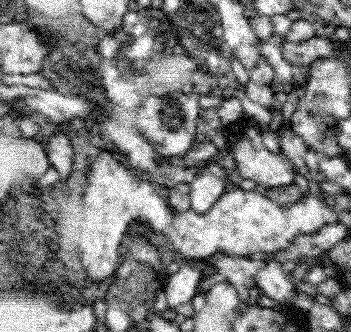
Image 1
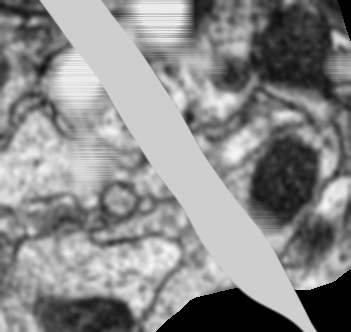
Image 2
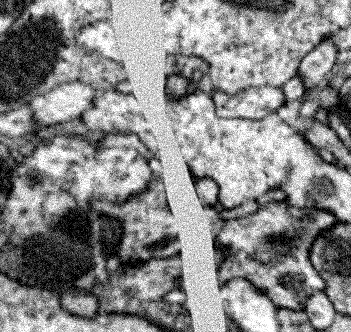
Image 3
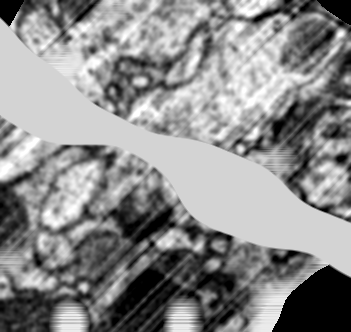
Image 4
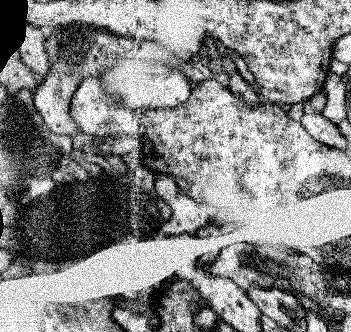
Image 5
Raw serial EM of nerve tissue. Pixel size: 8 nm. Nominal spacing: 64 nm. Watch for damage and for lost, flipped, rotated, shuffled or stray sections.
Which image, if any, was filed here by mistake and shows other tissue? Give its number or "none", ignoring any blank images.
1

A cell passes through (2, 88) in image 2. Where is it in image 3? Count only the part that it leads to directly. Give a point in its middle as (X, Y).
(269, 249)

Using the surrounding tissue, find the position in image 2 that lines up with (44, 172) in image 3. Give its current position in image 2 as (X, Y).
(222, 81)

